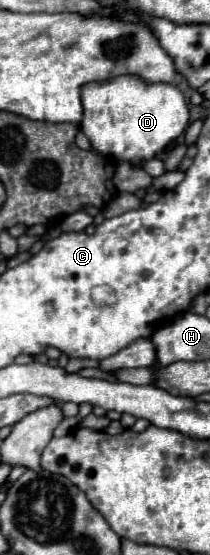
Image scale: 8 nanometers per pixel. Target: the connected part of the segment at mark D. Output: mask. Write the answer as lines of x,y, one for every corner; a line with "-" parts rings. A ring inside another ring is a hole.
118,75
106,81
82,85
82,109
84,117
80,127
90,139
92,149
134,165
164,151
186,131
190,121
186,99
176,85
148,83
138,75

